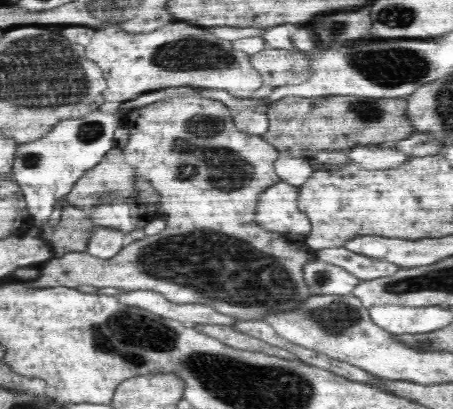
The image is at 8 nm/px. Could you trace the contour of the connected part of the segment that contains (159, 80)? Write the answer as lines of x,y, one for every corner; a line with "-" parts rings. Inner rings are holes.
172,21
150,33
124,33
118,27
96,31
85,55
98,63
108,81
104,102
125,102
146,91
166,87
204,87
224,89
230,95
251,98
263,85
261,75
250,65
249,55
231,46
204,27
187,21

